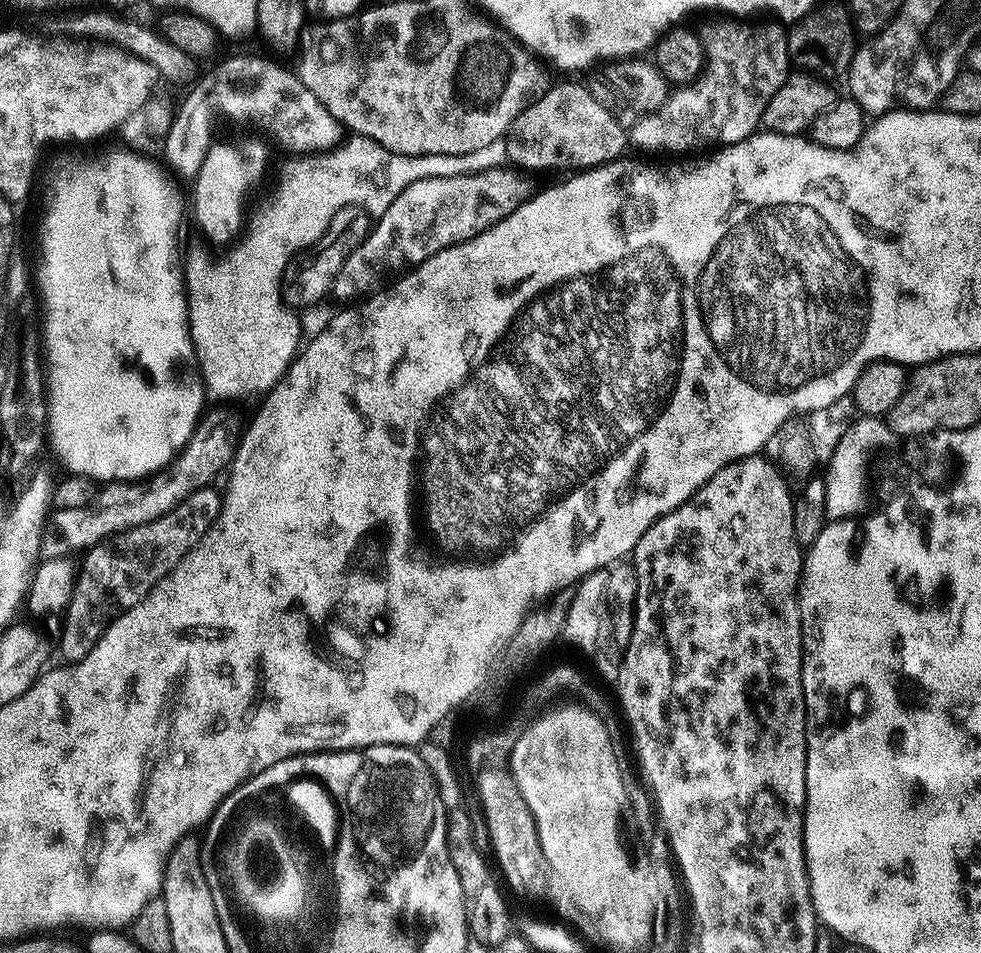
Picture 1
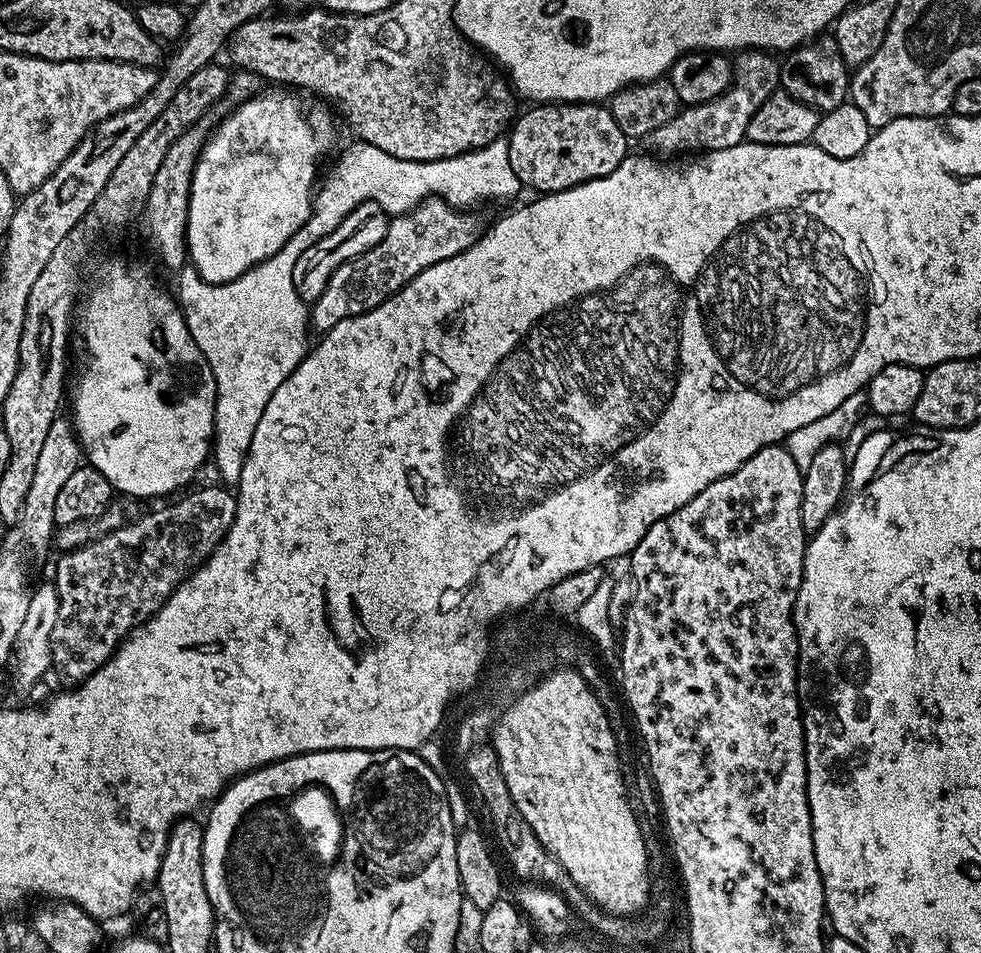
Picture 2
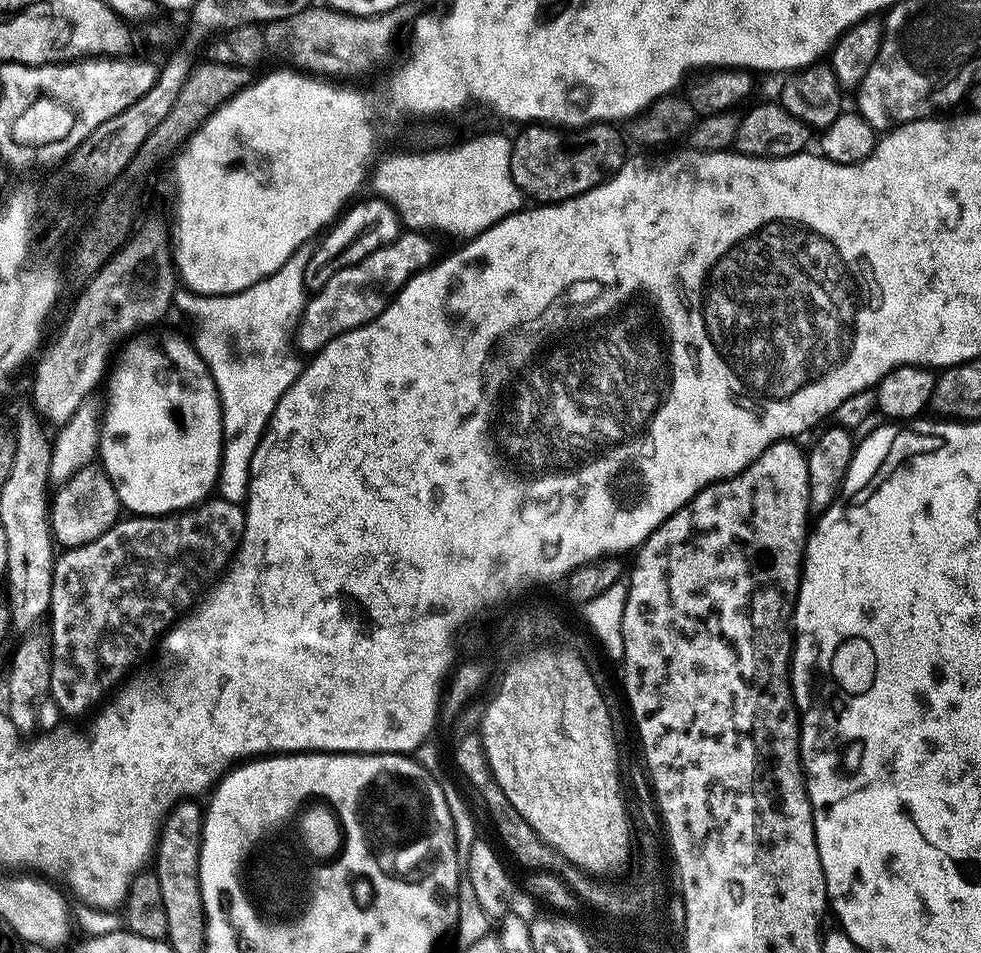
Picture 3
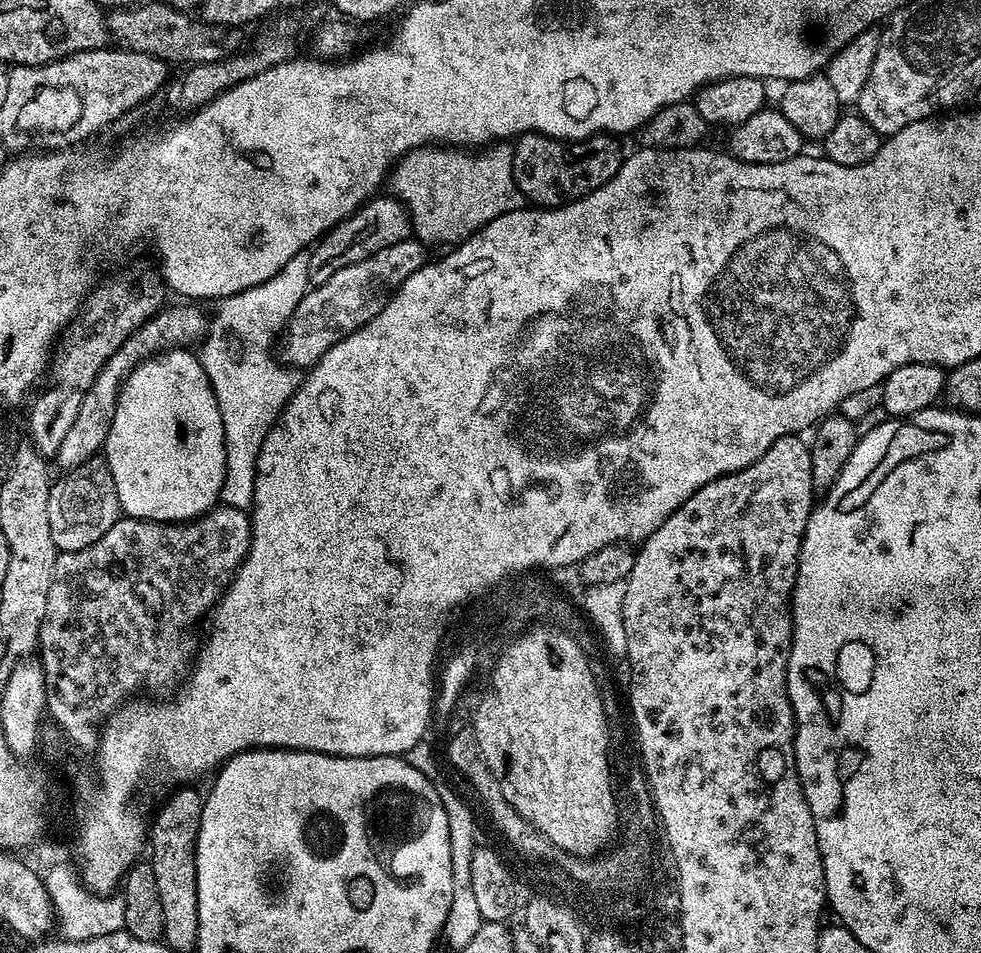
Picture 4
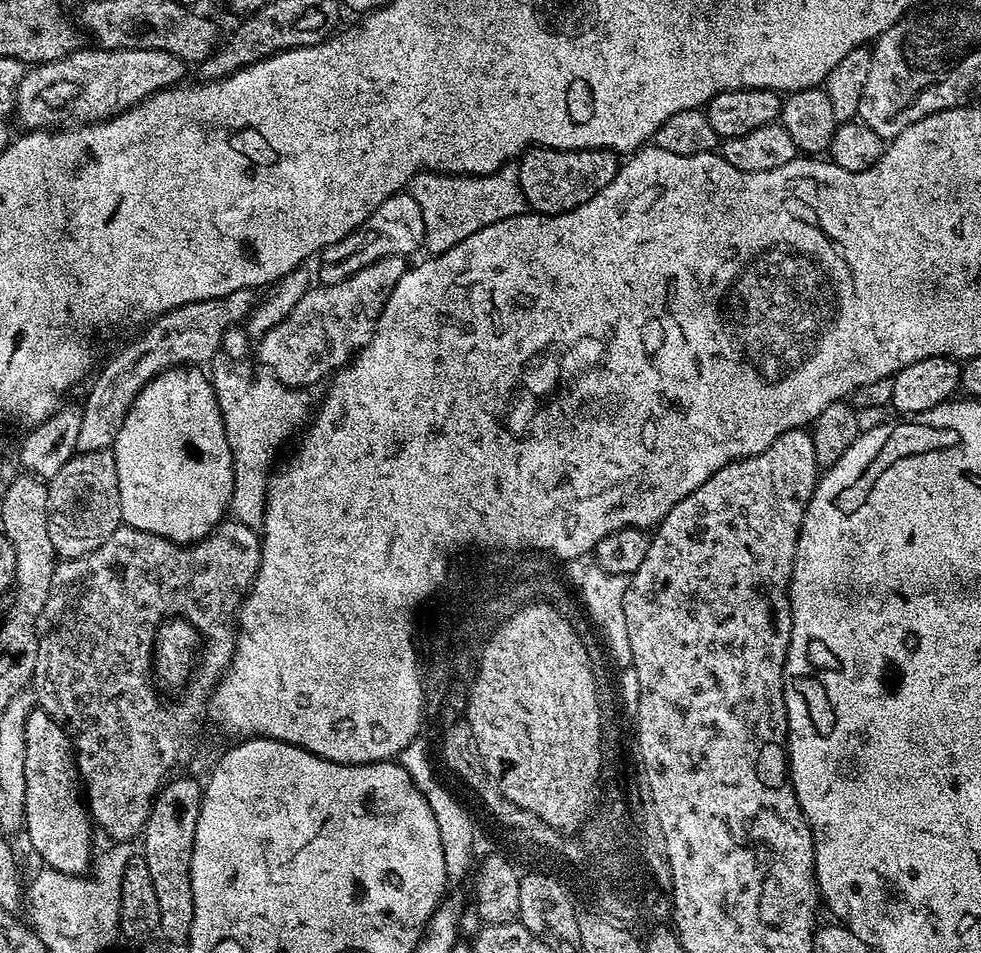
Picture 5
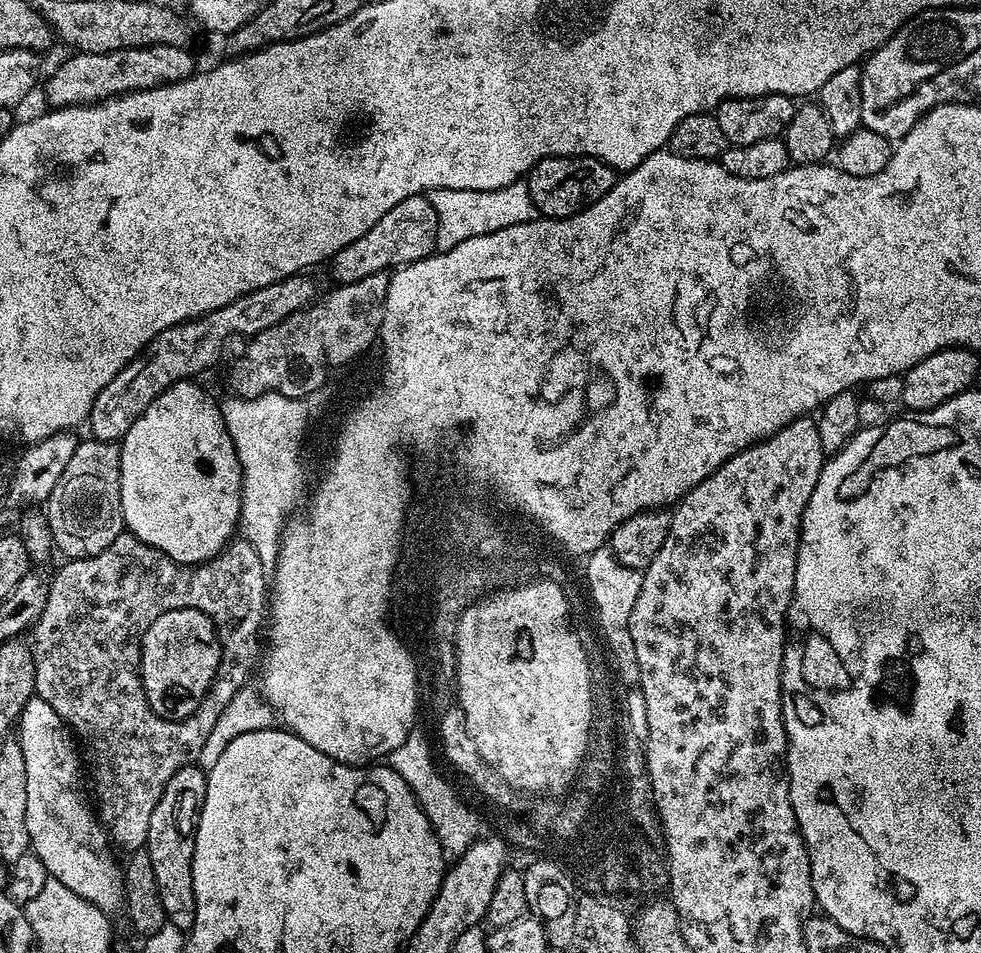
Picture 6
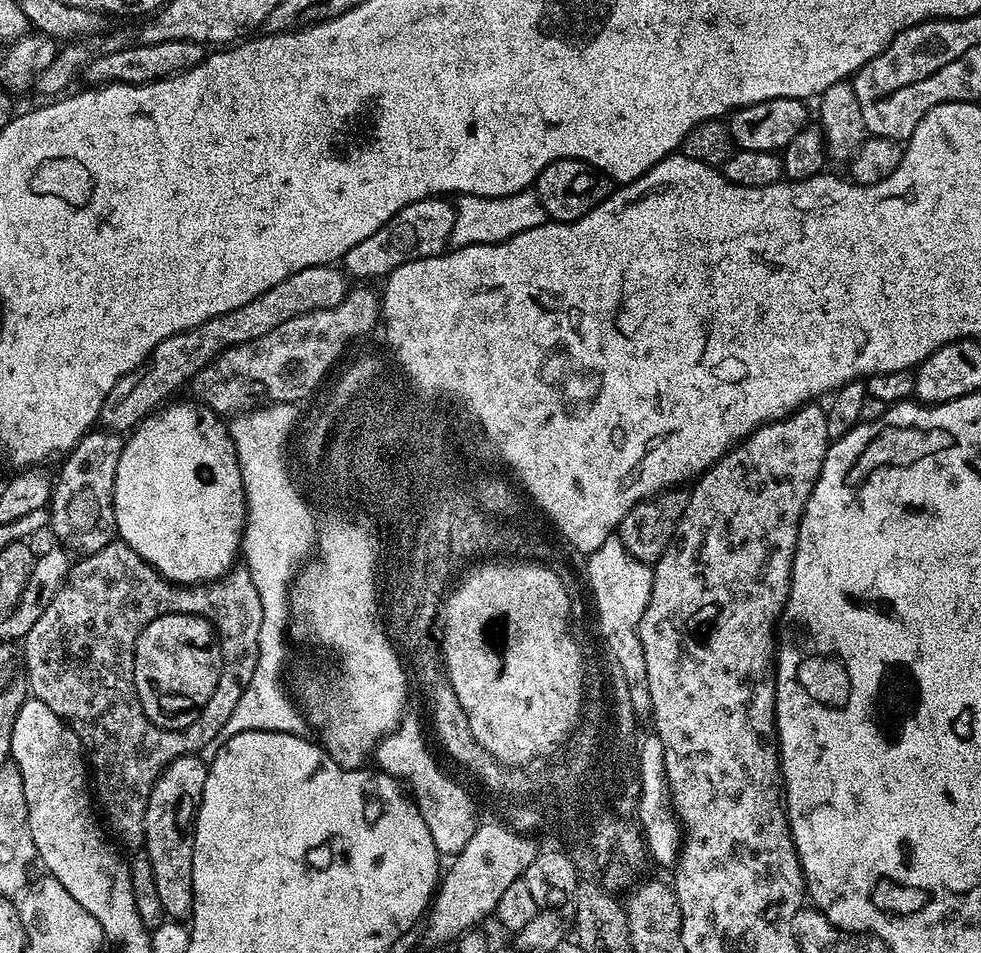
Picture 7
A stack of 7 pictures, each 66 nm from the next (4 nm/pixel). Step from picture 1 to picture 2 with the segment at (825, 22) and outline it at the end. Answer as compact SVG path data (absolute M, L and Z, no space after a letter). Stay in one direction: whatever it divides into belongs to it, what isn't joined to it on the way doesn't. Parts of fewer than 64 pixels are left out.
M821 35L785 55L780 64L780 88L821 114L845 104L850 96L850 70L838 50L835 35Z

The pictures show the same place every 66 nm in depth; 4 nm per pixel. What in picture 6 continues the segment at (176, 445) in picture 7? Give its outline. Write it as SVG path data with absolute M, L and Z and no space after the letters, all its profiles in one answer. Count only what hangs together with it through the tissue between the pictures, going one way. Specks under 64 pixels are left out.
M195 379L178 381L171 385L164 393L158 394L143 414L130 426L130 430L120 444L120 489L122 490L122 514L124 515L124 527L131 535L137 536L142 542L149 544L151 548L157 548L162 554L166 554L176 564L198 565L212 560L219 552L224 551L228 541L233 539L240 522L240 483L244 473L240 470L240 461L236 459L236 447L232 436L226 430L224 413L221 405L216 405L216 400L204 388L196 385Z

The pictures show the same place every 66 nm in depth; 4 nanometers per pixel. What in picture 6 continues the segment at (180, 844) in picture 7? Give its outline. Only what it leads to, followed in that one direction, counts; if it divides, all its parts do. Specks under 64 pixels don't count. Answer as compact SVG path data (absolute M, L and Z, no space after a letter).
M188 764L162 790L158 806L150 818L150 834L147 849L150 866L154 866L154 878L158 881L158 894L162 898L162 910L166 910L167 923L182 930L191 930L196 917L194 898L194 874L192 859L196 845L196 827L200 823L200 806L208 789L208 778L203 767Z

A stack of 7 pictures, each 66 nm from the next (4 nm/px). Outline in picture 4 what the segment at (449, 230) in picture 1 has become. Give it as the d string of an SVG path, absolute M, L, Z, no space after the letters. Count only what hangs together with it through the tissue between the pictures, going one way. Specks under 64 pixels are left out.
M409 238L394 242L382 250L367 256L362 262L354 262L325 284L309 287L301 300L297 300L294 314L288 318L288 326L283 329L278 340L278 356L293 370L311 370L318 361L340 340L347 340L352 333L366 326L383 311L396 292L404 285L406 278L414 274L426 263L425 245L419 239Z

